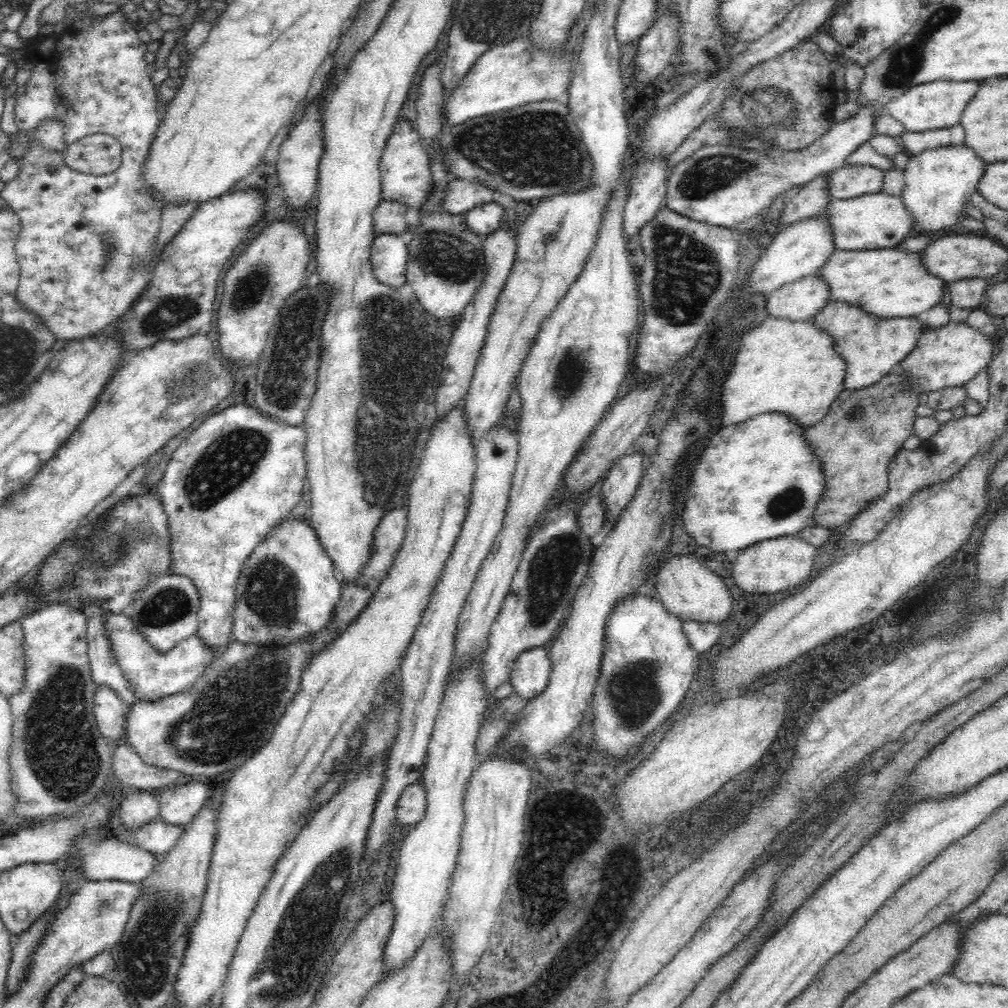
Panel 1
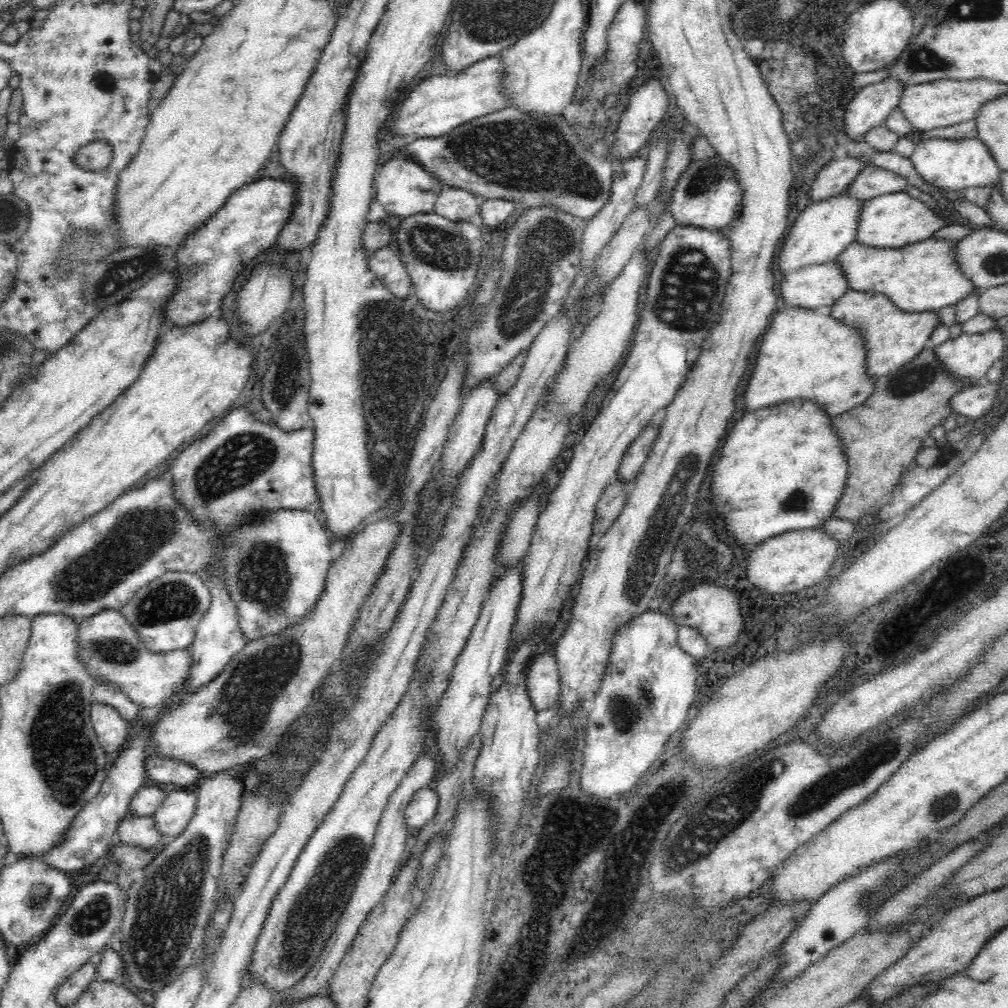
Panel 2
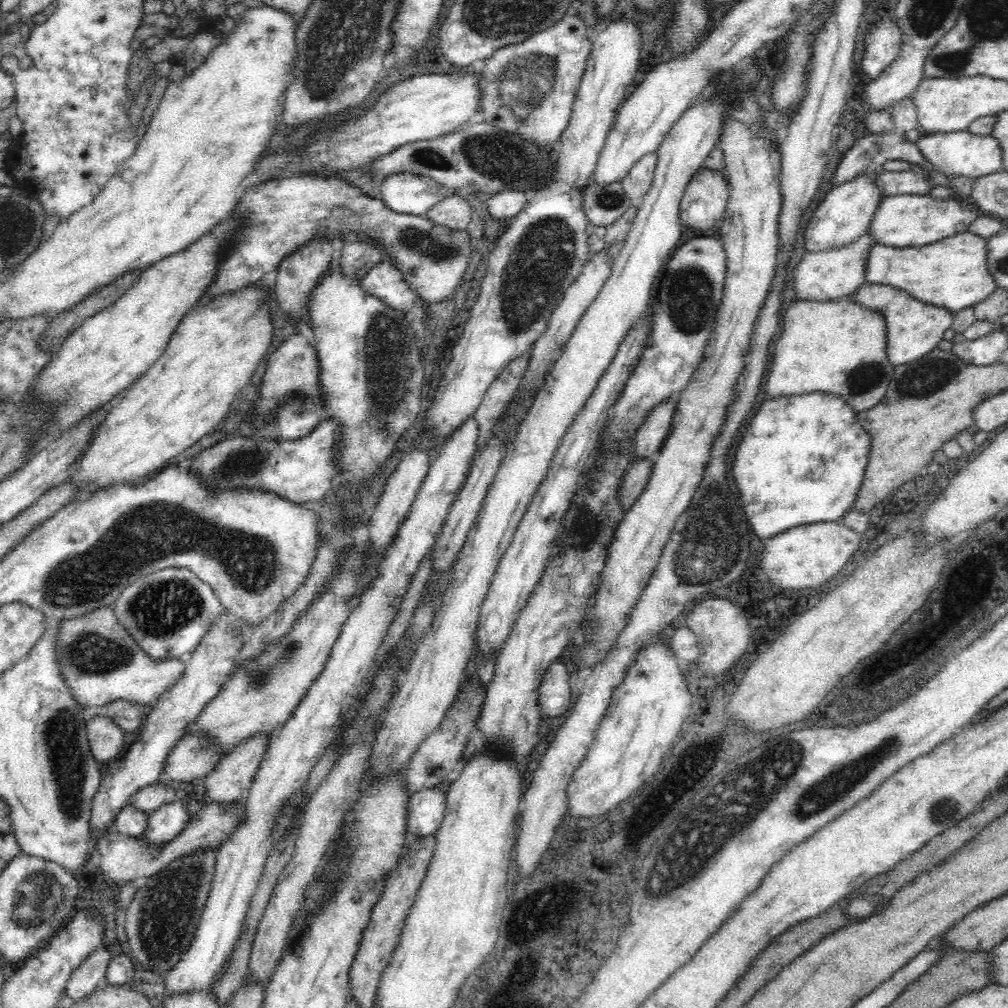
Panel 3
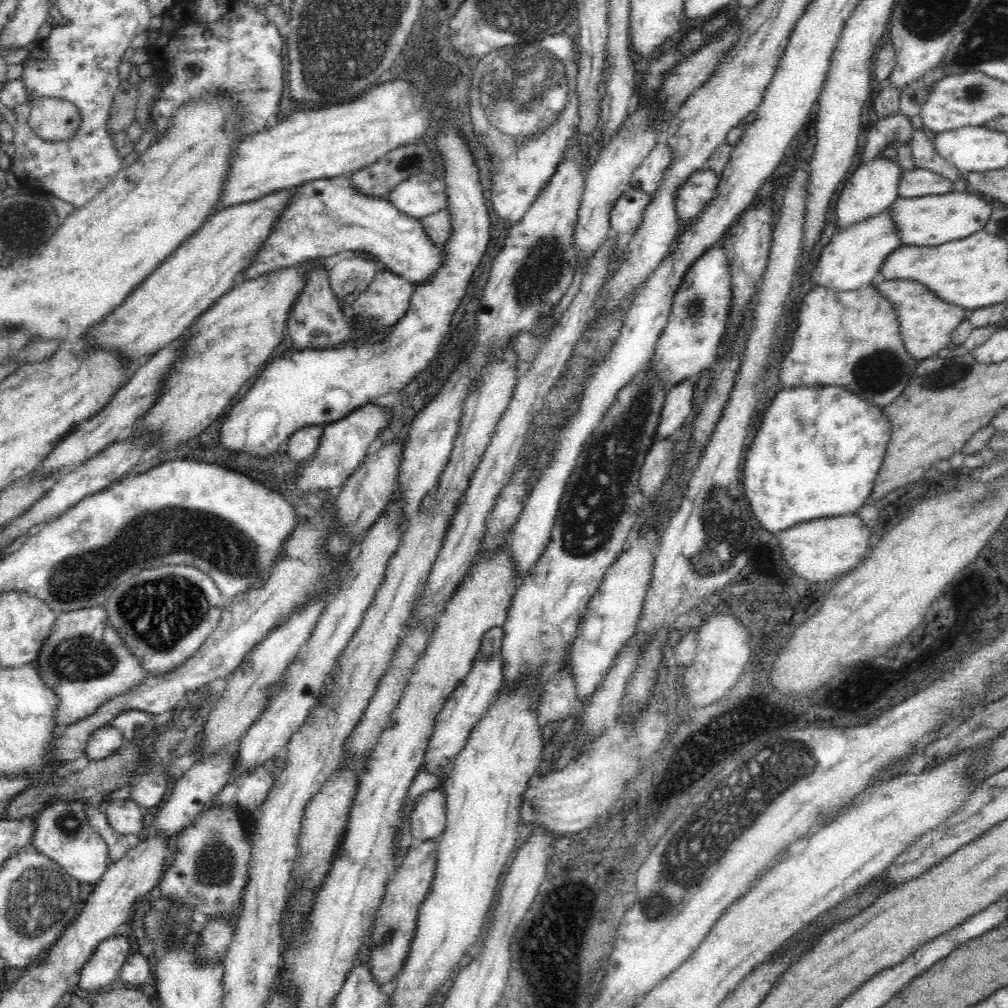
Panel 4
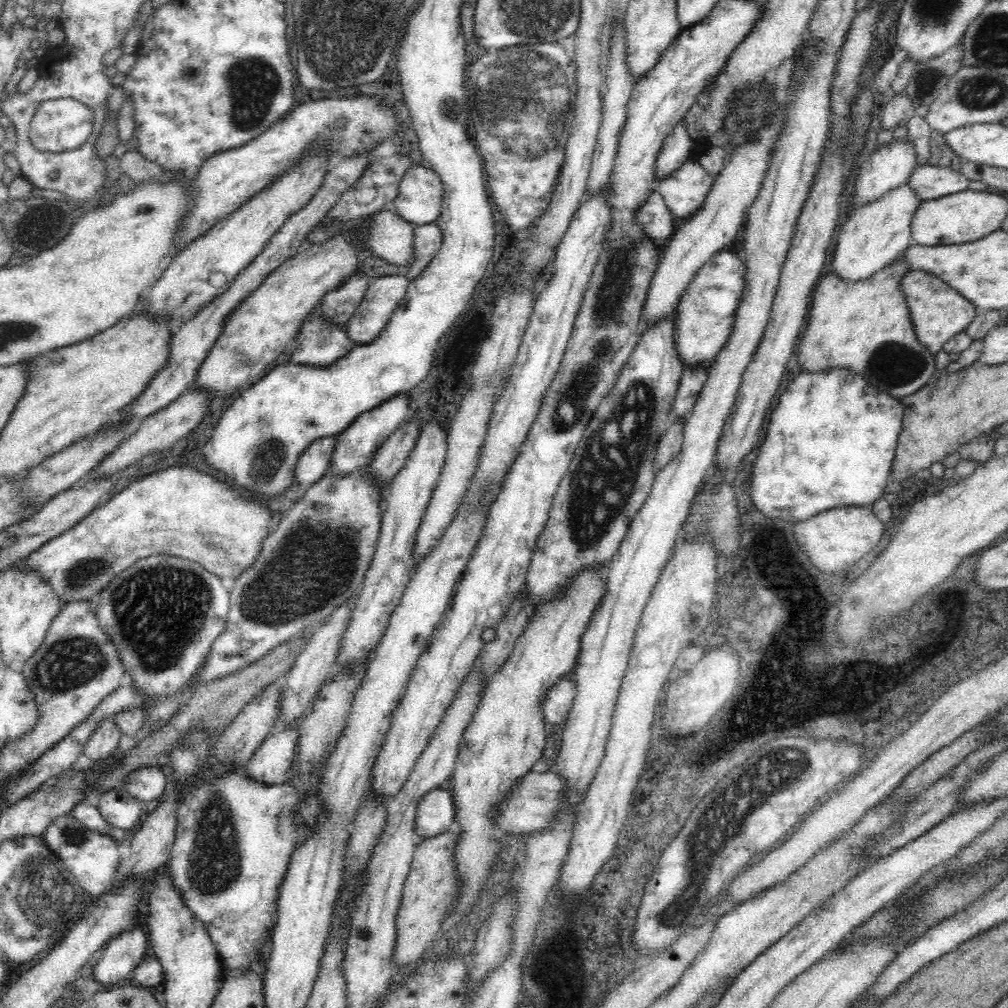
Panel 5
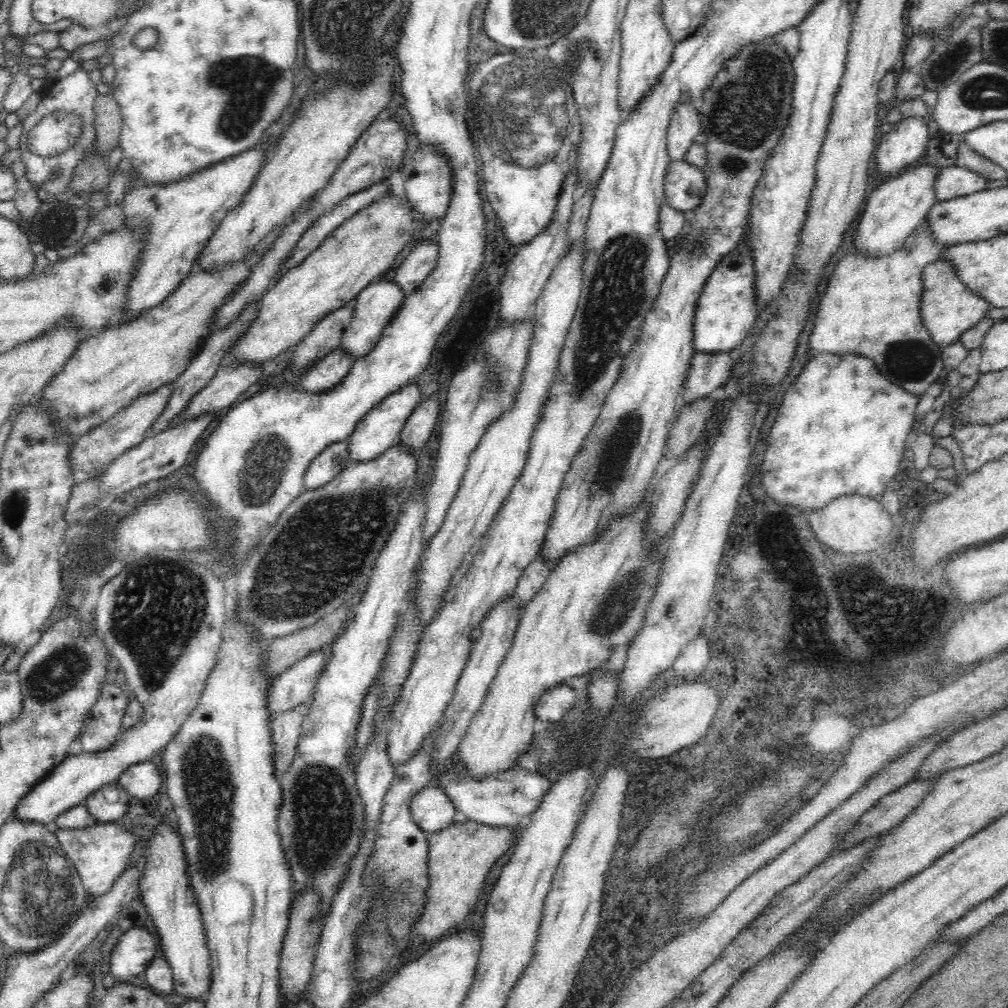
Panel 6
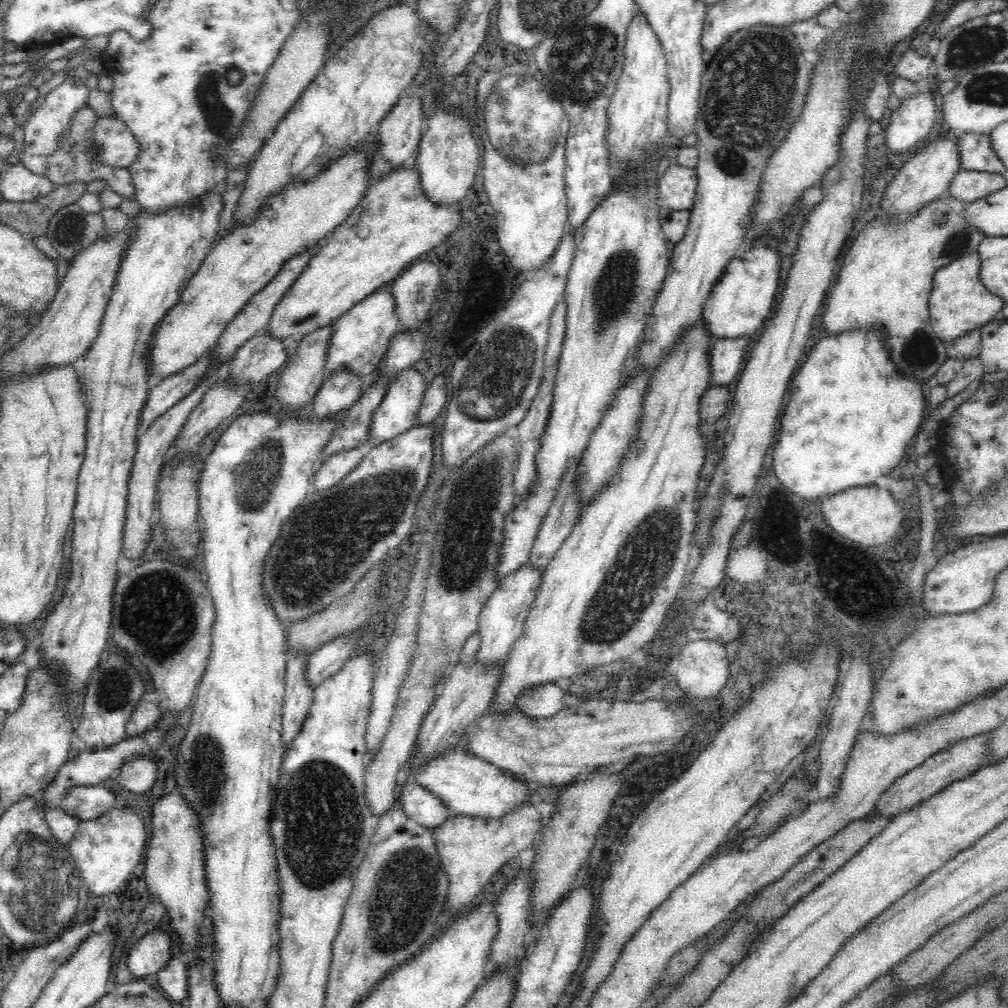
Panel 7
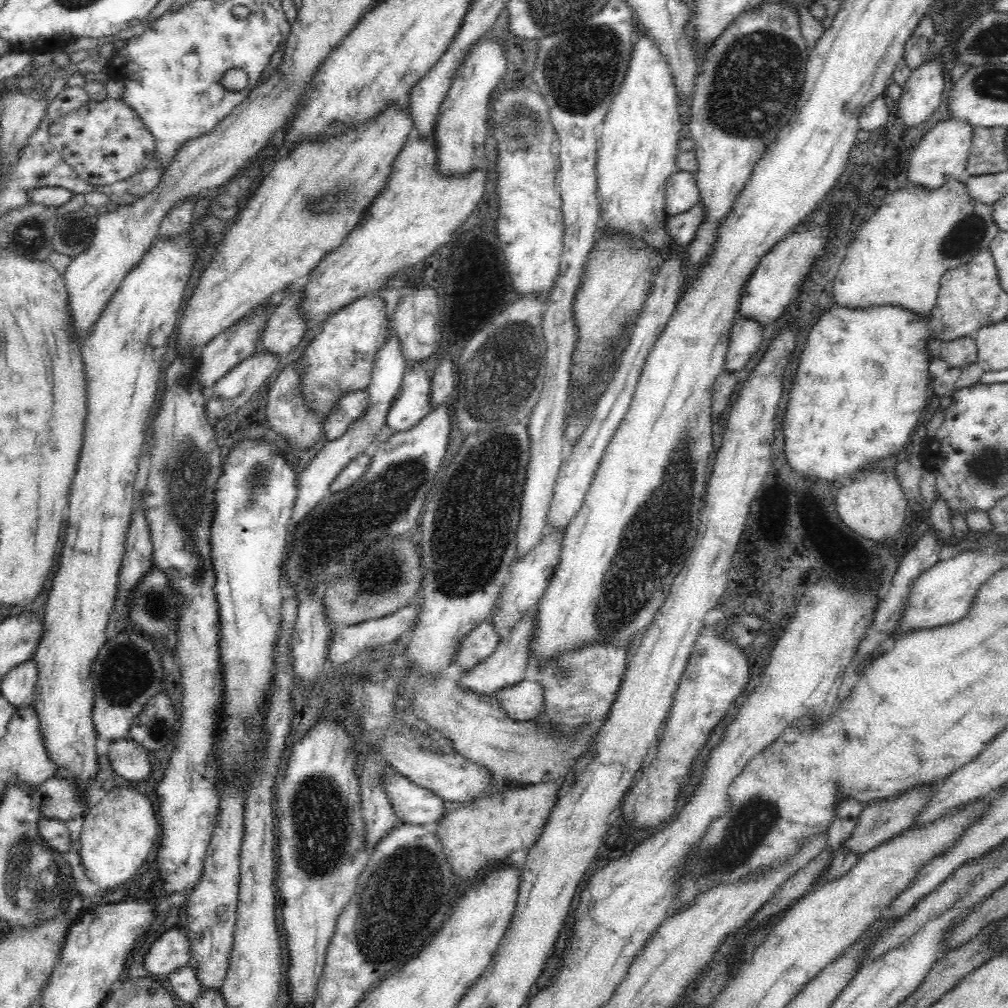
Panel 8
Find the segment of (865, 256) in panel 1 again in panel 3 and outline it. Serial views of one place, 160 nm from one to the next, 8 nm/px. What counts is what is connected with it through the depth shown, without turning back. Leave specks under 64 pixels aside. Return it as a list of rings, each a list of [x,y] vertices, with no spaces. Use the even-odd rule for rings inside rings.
[[[969,230],[916,247],[896,248],[876,243],[868,248],[865,280],[868,284],[892,286],[919,302],[953,312],[973,308],[997,288],[987,270],[986,239]]]

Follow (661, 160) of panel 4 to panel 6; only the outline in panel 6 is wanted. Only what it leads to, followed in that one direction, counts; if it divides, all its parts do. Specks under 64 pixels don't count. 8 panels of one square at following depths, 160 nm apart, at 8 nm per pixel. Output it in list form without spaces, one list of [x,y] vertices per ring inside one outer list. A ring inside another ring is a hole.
[[[692,101],[678,103],[667,130],[666,142],[670,161],[684,160],[685,152],[700,134],[702,134],[702,126],[698,103]]]

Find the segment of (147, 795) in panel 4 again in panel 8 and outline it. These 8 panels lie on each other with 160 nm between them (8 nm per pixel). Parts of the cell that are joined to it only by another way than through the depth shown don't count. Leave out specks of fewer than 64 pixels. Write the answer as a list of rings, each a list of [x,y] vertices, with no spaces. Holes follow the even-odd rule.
[[[128,736],[124,740],[105,744],[104,747],[112,770],[132,786],[136,786],[138,782],[144,782],[150,776],[152,764],[148,762],[148,751],[140,749],[140,745]]]

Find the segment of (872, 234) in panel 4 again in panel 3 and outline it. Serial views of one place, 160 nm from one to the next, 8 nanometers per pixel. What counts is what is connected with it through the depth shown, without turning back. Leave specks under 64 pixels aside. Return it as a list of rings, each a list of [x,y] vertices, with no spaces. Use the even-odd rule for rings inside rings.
[[[866,233],[843,247],[809,253],[803,252],[802,259],[796,264],[792,276],[796,299],[834,302],[834,300],[852,296],[862,284],[867,282],[865,275],[868,248],[876,243],[872,239],[872,235]]]

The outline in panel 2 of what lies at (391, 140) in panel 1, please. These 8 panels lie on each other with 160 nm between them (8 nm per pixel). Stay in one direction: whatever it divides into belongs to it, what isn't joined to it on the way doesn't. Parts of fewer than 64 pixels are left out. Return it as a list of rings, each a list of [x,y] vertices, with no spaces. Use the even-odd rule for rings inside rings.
[[[400,151],[398,155],[392,155],[378,167],[374,187],[375,198],[385,210],[391,215],[395,214],[405,219],[415,214],[432,212],[443,184],[419,162]]]

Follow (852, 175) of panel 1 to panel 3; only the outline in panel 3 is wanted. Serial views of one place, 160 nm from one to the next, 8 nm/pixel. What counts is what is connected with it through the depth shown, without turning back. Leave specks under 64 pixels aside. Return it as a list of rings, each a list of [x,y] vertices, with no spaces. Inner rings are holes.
[[[882,170],[882,172],[874,174],[874,183],[880,187],[882,196],[896,194],[926,195],[926,192],[935,185],[911,170],[904,172]]]

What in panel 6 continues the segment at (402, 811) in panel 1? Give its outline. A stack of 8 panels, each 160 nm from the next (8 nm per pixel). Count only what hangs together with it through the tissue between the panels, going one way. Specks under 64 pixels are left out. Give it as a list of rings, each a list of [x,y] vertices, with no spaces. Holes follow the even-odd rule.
[[[431,783],[419,790],[410,806],[412,820],[425,832],[435,833],[454,822],[456,807],[446,791]]]

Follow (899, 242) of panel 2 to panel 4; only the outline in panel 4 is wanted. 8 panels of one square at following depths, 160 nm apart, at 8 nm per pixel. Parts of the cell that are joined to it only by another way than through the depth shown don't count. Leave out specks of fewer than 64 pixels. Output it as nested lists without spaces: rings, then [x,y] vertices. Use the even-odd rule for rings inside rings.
[[[947,192],[906,198],[898,196],[888,208],[892,223],[898,231],[900,244],[910,246],[936,246],[945,242],[966,238],[980,230],[996,207],[992,201],[971,192]]]

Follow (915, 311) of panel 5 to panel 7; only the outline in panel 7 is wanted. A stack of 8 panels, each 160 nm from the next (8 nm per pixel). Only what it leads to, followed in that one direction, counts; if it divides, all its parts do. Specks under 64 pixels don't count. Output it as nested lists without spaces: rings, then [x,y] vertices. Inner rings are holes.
[[[974,252],[942,266],[933,277],[928,312],[933,333],[944,343],[959,338],[976,328],[981,328],[1000,317],[1005,303],[1002,298],[989,292],[979,280],[980,255]]]

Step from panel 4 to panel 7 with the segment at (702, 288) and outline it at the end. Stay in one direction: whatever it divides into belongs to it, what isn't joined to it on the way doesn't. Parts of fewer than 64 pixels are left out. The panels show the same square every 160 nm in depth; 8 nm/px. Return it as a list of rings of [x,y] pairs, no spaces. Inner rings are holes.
[[[758,245],[730,260],[728,268],[714,284],[702,309],[701,321],[715,340],[746,338],[755,334],[772,312],[774,296],[780,281],[780,254],[776,250]]]

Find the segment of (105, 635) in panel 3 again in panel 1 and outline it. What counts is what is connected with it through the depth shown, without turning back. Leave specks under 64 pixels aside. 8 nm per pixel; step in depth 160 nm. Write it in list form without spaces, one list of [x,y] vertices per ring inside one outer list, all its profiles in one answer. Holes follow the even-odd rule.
[[[108,613],[104,626],[110,639],[112,652],[120,665],[125,679],[134,691],[135,697],[146,702],[154,702],[186,690],[198,680],[206,667],[216,658],[216,650],[208,646],[196,634],[190,634],[177,642],[174,648],[159,653],[133,625],[131,617],[121,613]]]

